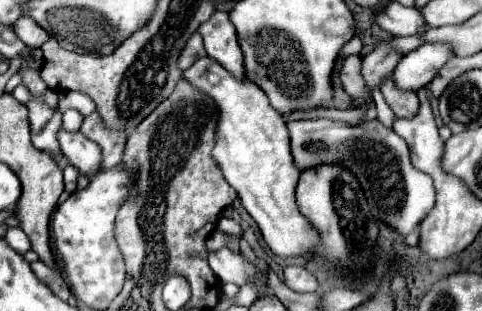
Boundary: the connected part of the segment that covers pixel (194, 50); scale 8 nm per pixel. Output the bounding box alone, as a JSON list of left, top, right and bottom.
[178,32,206,70]

